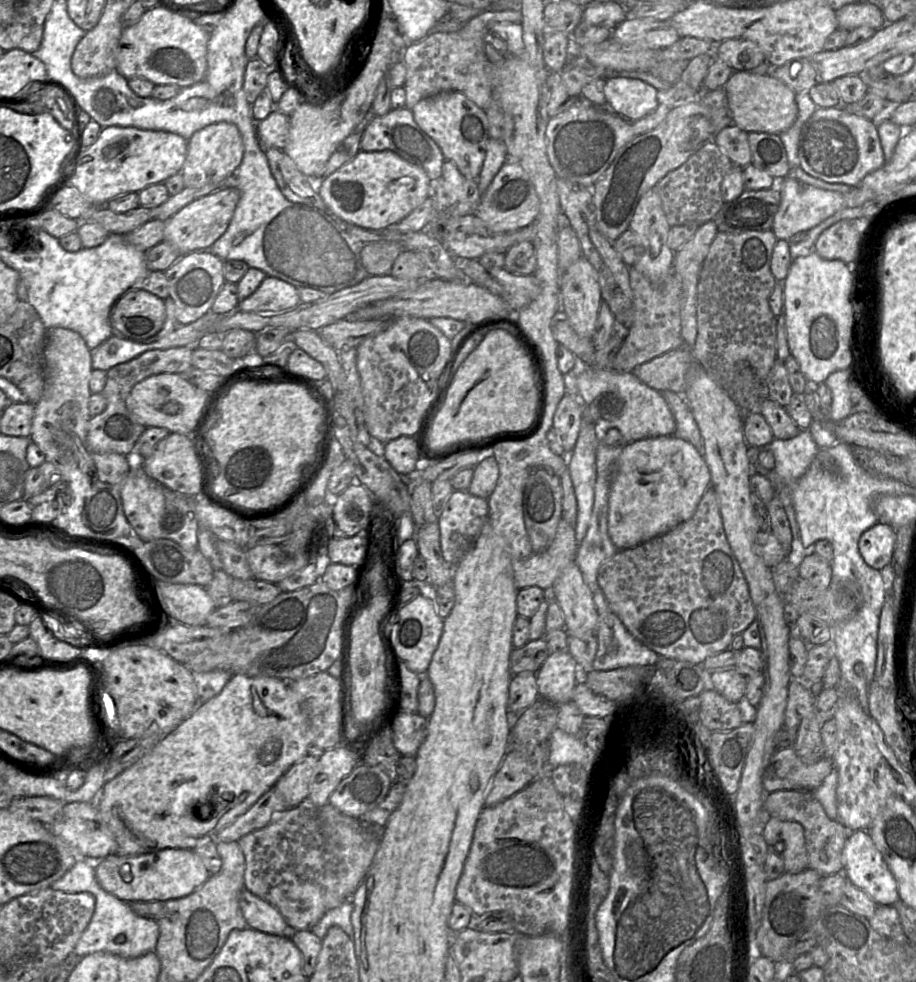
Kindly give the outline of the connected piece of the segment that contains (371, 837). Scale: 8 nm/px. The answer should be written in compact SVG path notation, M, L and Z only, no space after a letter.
M303 802L237 842L245 857L244 889L275 907L291 931L311 931L327 911L351 899L383 836L382 826L322 822L319 808Z

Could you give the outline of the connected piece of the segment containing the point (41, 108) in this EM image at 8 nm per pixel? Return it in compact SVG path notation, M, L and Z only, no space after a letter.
M56 87L42 88L38 92L37 98L24 104L18 104L16 109L22 114L50 114L54 119L62 120L63 128L68 130L73 128L73 108L67 96Z

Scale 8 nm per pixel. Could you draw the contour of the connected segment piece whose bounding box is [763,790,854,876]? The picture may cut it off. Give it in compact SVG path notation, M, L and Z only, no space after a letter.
M780 790L766 793L763 808L771 817L802 825L808 855L808 868L815 870L821 876L843 873L842 850L849 833L854 831L848 831L839 821L831 820L812 791Z

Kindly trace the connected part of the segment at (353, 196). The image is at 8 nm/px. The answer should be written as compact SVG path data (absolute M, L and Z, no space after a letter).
M390 150L360 151L350 162L323 177L319 194L327 208L347 223L381 230L395 225L432 193L433 182L419 166Z

